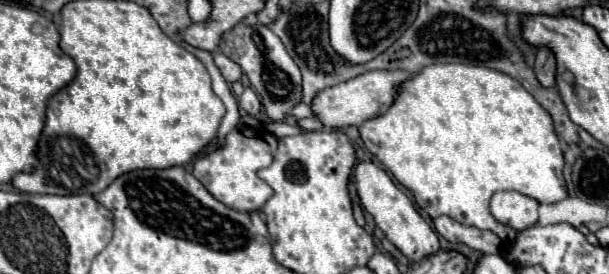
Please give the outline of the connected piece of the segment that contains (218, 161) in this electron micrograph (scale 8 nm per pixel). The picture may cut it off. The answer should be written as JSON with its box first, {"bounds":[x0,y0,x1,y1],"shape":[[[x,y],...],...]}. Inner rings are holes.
{"bounds":[192,128,278,212],"shape":[[[238,128],[226,136],[226,144],[220,150],[194,160],[192,174],[202,182],[202,186],[222,204],[240,212],[258,212],[272,196],[272,188],[258,178],[258,170],[272,164],[274,152],[278,148],[278,138],[264,128]]]}

